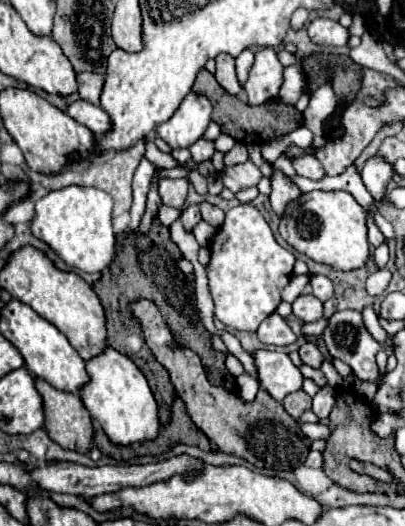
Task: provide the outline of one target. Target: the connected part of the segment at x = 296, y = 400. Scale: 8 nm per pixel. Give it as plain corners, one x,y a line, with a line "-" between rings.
297,390
293,394
289,394
285,400
283,400
283,406
285,410
293,416
293,418
299,418
305,410
311,408
311,396
303,390

